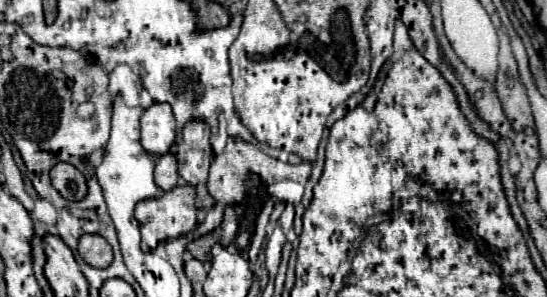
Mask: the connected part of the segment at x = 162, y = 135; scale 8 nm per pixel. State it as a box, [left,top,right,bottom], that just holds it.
[141,103,175,155]

